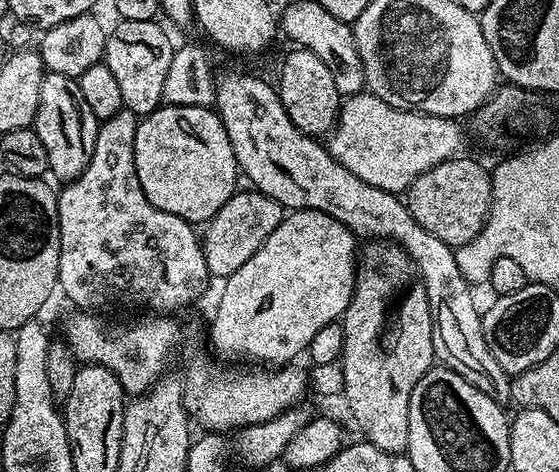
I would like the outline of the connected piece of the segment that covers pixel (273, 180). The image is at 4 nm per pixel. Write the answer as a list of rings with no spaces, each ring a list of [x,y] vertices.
[[[220,74],[216,80],[216,100],[214,109],[220,115],[222,124],[226,128],[226,132],[230,136],[230,144],[234,148],[234,156],[236,157],[236,165],[239,173],[249,178],[251,185],[260,193],[270,196],[270,200],[277,202],[279,206],[283,206],[285,211],[294,210],[317,210],[318,212],[326,212],[326,216],[334,216],[334,220],[338,220],[346,228],[350,228],[352,233],[364,240],[387,240],[389,242],[397,242],[407,254],[412,257],[412,263],[416,266],[416,273],[420,276],[420,282],[426,288],[426,300],[430,304],[430,312],[432,313],[432,353],[435,361],[441,366],[445,366],[447,370],[458,372],[458,376],[462,376],[462,380],[466,380],[470,384],[474,384],[474,388],[478,388],[482,392],[486,392],[486,396],[490,396],[502,407],[509,405],[512,397],[512,383],[509,374],[504,371],[502,364],[498,364],[498,360],[494,360],[494,352],[490,352],[490,348],[486,344],[486,336],[484,335],[484,323],[482,321],[481,307],[476,307],[476,302],[472,299],[473,287],[462,276],[462,272],[458,268],[458,260],[456,259],[456,251],[453,247],[448,246],[442,240],[438,240],[438,236],[426,232],[426,228],[422,228],[422,224],[418,224],[418,220],[414,220],[414,216],[408,210],[405,199],[403,197],[386,192],[382,188],[374,188],[374,184],[366,184],[362,180],[358,180],[358,176],[354,176],[354,172],[350,172],[350,168],[342,168],[342,164],[338,164],[338,160],[334,160],[334,156],[329,152],[327,145],[323,141],[317,140],[311,134],[302,133],[294,124],[294,120],[290,120],[290,116],[286,116],[286,108],[282,108],[282,100],[280,99],[277,87],[272,86],[268,82],[263,82],[260,78],[255,78],[252,74]]]

